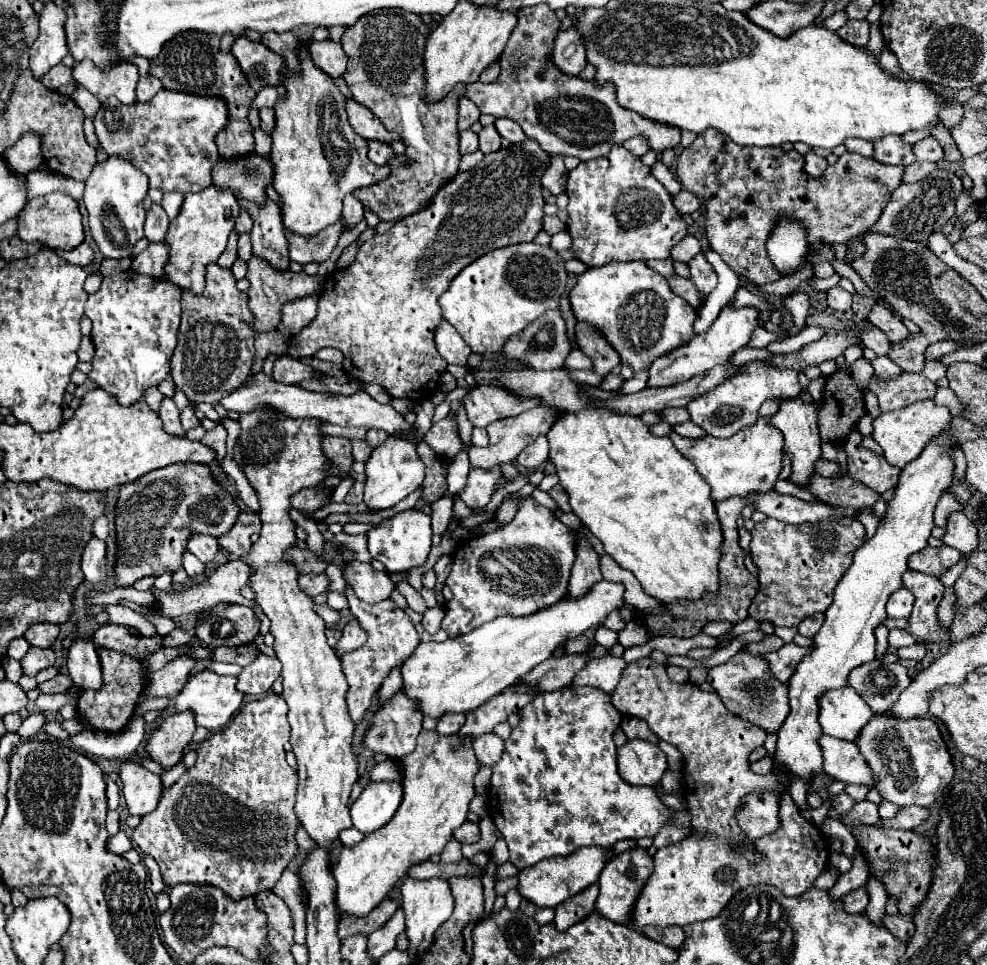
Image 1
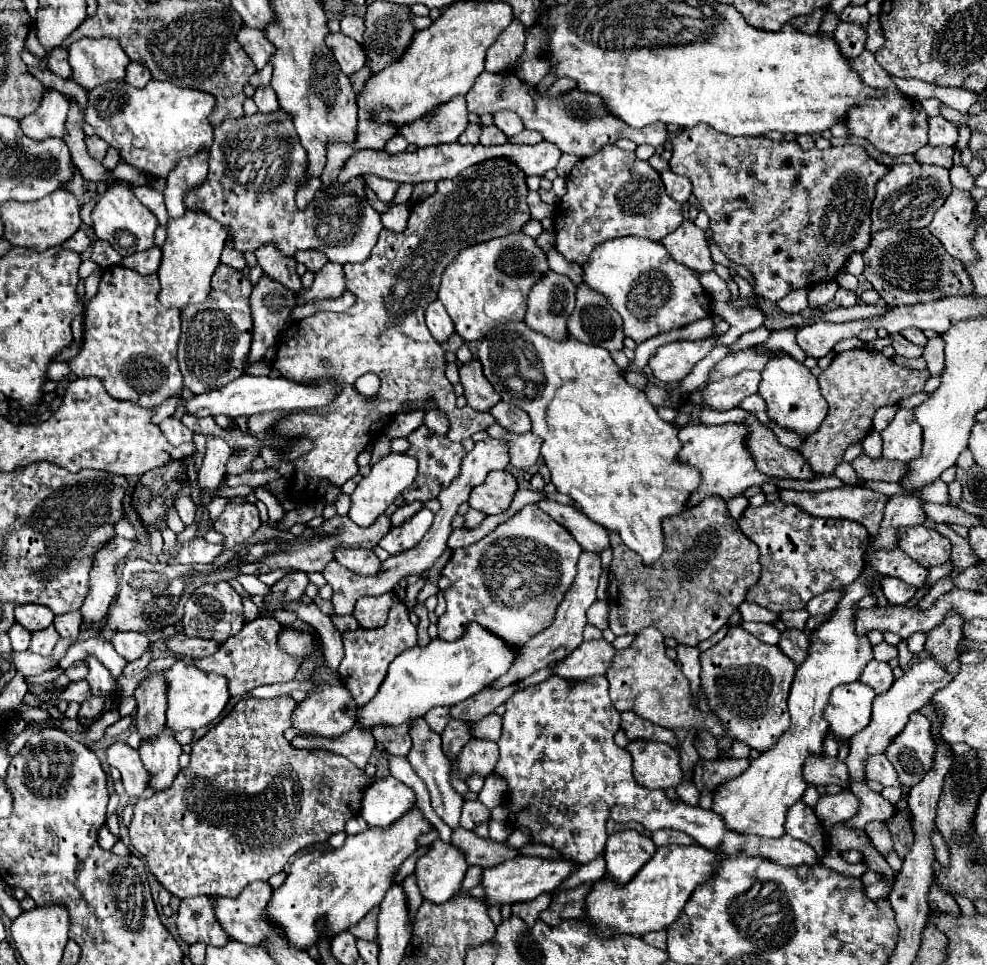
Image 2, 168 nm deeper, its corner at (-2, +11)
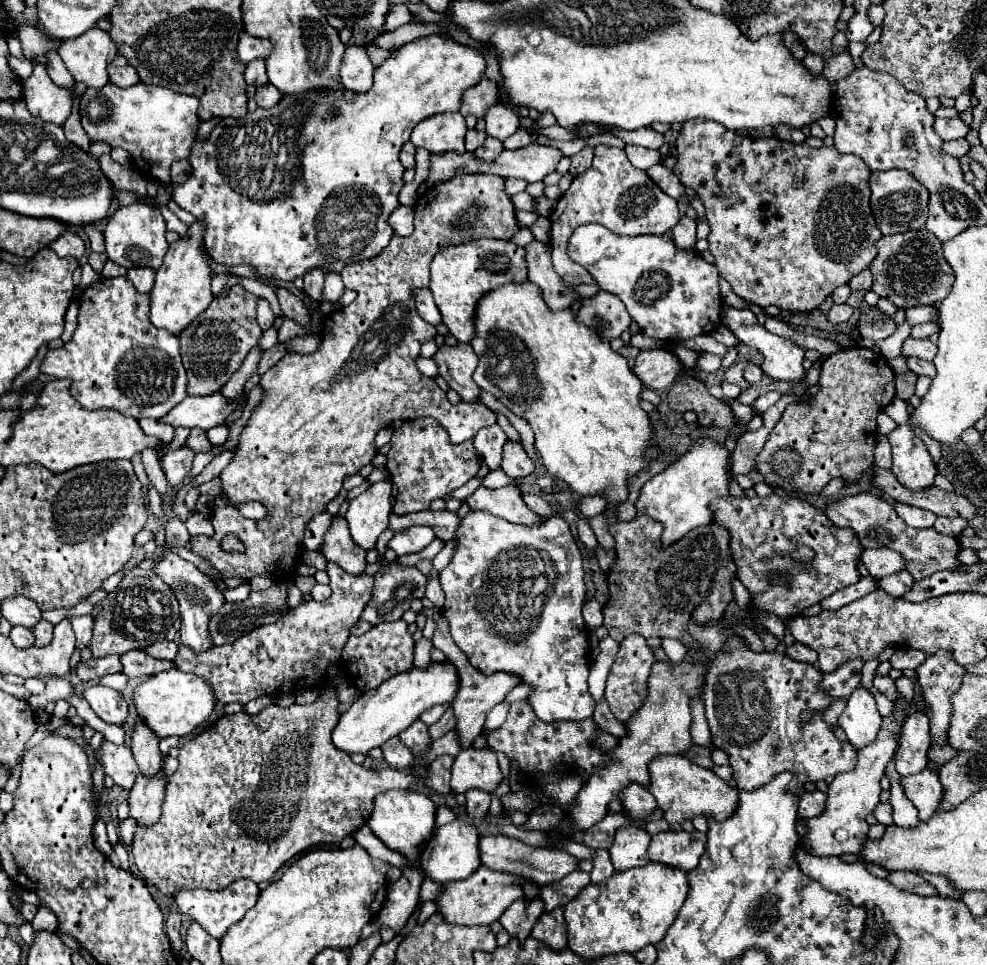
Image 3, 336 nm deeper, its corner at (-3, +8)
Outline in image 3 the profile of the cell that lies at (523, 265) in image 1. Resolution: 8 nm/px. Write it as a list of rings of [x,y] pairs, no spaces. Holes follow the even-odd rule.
[[[472,240],[468,244],[456,244],[442,248],[430,264],[430,292],[440,310],[442,322],[448,326],[450,334],[458,342],[470,342],[474,336],[474,310],[482,294],[508,282],[526,282],[528,268],[524,258],[524,248],[512,244],[510,240]]]

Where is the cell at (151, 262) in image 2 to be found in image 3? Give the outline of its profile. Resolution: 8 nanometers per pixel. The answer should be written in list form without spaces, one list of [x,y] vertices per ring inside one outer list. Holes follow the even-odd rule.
[[[130,268],[128,270],[128,278],[132,280],[134,288],[140,294],[148,294],[152,290],[154,276],[156,276],[156,270],[152,270],[152,268]]]

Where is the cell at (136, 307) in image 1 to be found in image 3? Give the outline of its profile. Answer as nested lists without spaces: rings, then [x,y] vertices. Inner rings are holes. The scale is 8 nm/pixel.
[[[126,276],[120,278],[100,278],[80,294],[80,312],[78,328],[70,342],[62,348],[48,348],[40,372],[52,378],[72,380],[72,396],[80,402],[82,408],[100,410],[120,410],[124,416],[140,418],[160,418],[168,414],[176,404],[180,404],[186,394],[186,370],[178,352],[178,336],[158,330],[148,322],[150,300],[148,294],[140,294],[132,288],[132,282]]]

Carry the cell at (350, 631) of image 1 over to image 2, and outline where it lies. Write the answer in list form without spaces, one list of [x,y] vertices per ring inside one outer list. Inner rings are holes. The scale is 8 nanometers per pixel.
[[[387,593],[387,595],[381,595],[381,597],[363,597],[355,603],[353,617],[359,621],[359,625],[363,629],[383,627],[383,623],[387,621],[389,607],[393,605],[395,599],[397,597],[393,593]]]

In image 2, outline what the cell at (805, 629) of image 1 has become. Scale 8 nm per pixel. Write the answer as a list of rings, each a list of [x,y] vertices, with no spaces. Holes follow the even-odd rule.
[[[839,589],[821,593],[821,595],[813,597],[813,599],[807,603],[805,609],[807,609],[809,615],[827,615],[827,613],[831,613],[831,611],[837,607],[839,597],[841,597],[841,591],[839,591]]]

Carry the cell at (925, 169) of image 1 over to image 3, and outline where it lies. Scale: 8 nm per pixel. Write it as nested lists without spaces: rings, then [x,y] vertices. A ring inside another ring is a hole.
[[[954,140],[954,142],[944,142],[944,152],[954,156],[954,158],[962,158],[966,152],[970,150],[970,142],[968,140]]]

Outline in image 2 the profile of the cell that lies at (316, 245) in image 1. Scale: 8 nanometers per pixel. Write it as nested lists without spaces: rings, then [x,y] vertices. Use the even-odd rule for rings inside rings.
[[[313,249],[297,251],[295,259],[301,261],[301,263],[305,263],[307,269],[311,269],[311,271],[319,271],[327,263],[327,255],[323,251],[313,251]]]

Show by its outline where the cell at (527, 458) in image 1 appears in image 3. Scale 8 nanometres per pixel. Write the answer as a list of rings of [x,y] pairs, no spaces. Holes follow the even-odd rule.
[[[506,442],[504,444],[504,458],[502,458],[502,470],[510,478],[526,478],[534,472],[534,462],[528,458],[526,450],[518,442]]]

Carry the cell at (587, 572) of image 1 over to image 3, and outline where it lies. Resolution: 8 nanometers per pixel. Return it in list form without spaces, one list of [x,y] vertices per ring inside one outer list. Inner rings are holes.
[[[434,614],[434,620],[438,624],[436,628],[436,634],[432,638],[432,644],[436,648],[440,648],[454,664],[456,664],[456,670],[460,672],[460,692],[456,694],[456,702],[452,702],[452,710],[454,710],[454,718],[456,718],[456,732],[460,734],[460,748],[470,748],[472,742],[476,740],[476,736],[480,734],[482,726],[484,726],[484,720],[486,720],[486,714],[504,700],[504,696],[520,684],[520,680],[516,680],[514,676],[508,676],[504,672],[498,672],[498,674],[492,674],[492,676],[484,676],[480,672],[476,672],[476,668],[472,668],[468,664],[468,660],[464,658],[464,652],[460,652],[460,648],[456,648],[452,636],[448,634],[448,622],[442,614]]]

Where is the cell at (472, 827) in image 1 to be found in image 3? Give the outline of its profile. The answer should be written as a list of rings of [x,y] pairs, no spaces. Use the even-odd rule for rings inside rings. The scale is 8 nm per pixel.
[[[468,790],[466,794],[466,810],[468,810],[468,816],[472,820],[482,820],[484,814],[488,812],[490,808],[490,794],[488,792],[480,792],[480,790]]]

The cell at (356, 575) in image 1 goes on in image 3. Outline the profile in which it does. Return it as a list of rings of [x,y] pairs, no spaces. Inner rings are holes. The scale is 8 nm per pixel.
[[[340,514],[332,516],[332,524],[324,534],[320,550],[328,562],[338,564],[350,574],[360,574],[366,568],[366,552],[352,544],[348,524]]]

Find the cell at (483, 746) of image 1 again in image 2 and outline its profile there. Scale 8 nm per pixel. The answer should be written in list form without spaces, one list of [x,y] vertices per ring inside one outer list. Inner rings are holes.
[[[471,739],[457,757],[459,757],[459,771],[463,779],[471,773],[489,775],[499,759],[499,747],[495,741]]]

